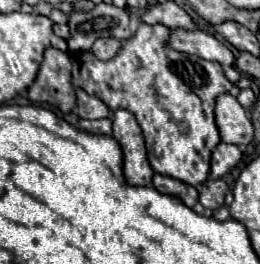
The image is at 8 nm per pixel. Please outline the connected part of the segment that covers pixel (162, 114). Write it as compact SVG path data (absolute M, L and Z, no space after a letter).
M141 22L135 36L125 40L115 58L103 62L97 60L91 52L81 52L73 58L73 84L83 88L89 96L103 100L111 110L125 108L131 110L143 130L147 156L151 168L163 176L183 180L185 184L197 186L207 180L209 160L215 144L219 144L219 130L215 126L215 96L229 92L231 82L225 78L223 68L215 62L207 62L199 56L183 54L169 48L171 28L163 24L145 24Z

